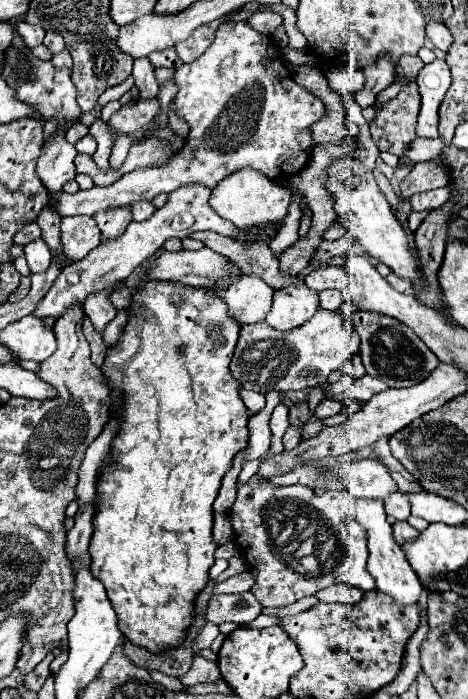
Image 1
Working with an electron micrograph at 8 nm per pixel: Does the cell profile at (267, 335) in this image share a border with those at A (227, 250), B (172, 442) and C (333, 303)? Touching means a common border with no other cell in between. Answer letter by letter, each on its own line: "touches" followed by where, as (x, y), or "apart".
A: apart
B: touches (231, 360)
C: touches (329, 309)

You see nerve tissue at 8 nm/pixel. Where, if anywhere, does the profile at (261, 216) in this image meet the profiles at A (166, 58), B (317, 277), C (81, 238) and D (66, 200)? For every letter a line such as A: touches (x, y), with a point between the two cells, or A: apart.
A: apart
B: apart
C: apart
D: touches (247, 167)

